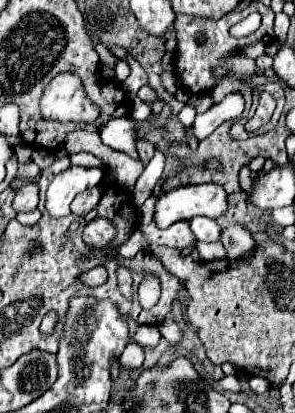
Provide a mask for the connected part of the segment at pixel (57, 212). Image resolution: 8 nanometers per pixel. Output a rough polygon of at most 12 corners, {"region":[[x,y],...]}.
{"region":[[72,165],[52,180],[46,210],[68,216],[70,202],[98,185],[99,168]]}

